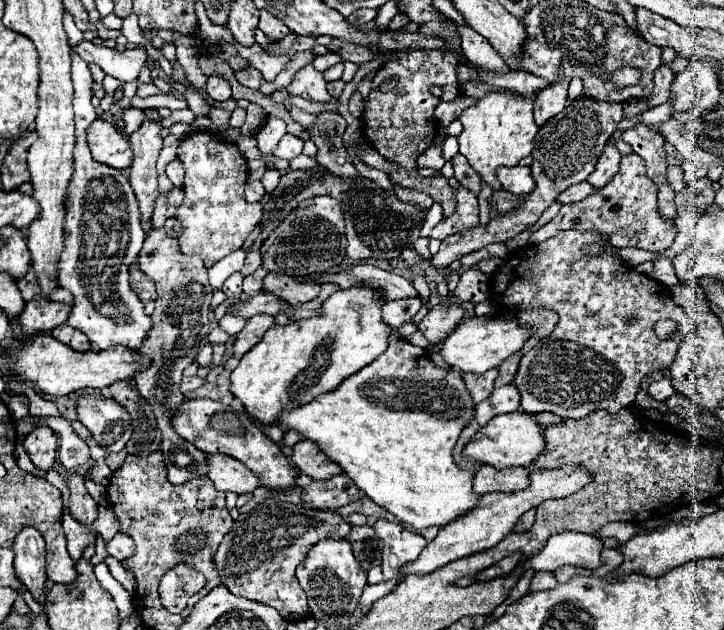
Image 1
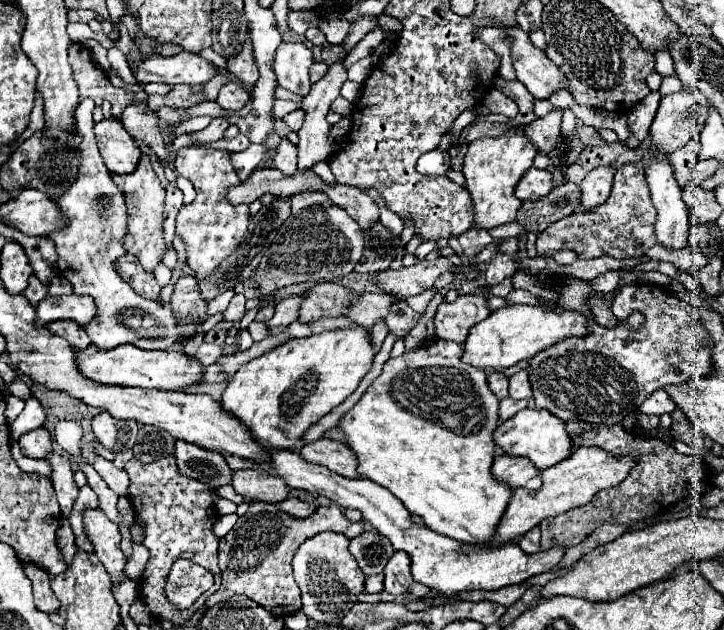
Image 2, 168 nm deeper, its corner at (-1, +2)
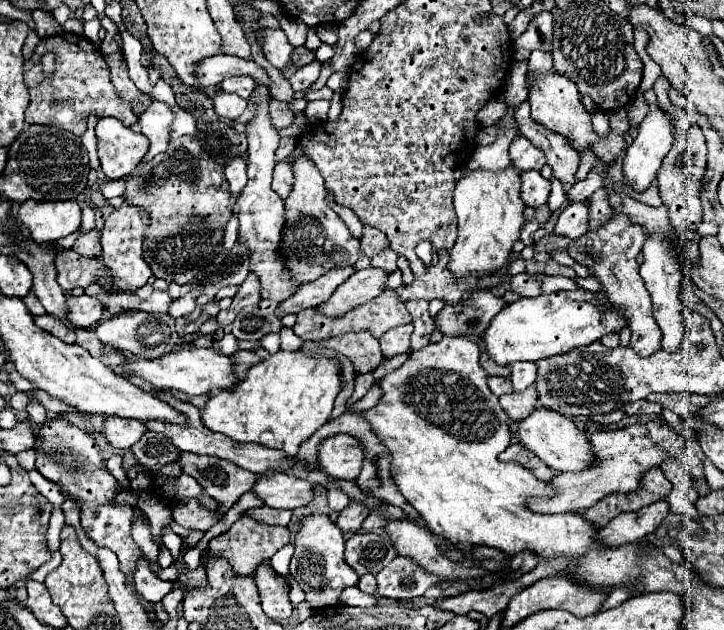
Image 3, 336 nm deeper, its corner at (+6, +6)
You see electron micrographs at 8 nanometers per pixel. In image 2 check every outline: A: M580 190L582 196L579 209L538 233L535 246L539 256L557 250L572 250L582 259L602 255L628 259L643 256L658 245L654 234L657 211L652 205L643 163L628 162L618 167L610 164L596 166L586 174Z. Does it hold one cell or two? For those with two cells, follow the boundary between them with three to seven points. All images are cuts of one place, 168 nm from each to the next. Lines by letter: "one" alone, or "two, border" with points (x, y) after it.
A: two, border (615, 167), (612, 185), (606, 199), (589, 209), (578, 210)

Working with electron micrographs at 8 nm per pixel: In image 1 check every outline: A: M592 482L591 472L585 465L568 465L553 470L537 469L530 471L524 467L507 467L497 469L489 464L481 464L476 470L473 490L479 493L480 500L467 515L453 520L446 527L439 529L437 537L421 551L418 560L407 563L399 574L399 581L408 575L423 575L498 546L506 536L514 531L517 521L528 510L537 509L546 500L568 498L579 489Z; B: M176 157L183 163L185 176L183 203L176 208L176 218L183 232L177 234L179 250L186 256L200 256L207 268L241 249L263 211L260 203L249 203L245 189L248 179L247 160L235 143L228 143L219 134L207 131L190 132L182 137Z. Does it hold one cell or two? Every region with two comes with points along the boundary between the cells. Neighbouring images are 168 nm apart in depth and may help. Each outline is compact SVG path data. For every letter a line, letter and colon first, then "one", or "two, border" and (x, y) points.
A: two, border (530, 471), (530, 482), (522, 489), (492, 491), (480, 495)
B: one

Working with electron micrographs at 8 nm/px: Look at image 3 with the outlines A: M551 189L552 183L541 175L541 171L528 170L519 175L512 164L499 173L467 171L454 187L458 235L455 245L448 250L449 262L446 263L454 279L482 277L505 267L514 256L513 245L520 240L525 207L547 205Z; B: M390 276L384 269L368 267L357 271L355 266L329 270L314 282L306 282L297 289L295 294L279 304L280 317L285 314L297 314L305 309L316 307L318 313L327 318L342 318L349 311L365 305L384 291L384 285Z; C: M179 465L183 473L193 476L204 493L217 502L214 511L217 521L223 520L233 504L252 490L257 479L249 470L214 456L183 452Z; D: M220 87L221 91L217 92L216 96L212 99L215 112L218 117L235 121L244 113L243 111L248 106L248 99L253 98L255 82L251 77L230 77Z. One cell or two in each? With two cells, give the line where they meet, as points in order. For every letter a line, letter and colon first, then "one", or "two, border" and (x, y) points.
A: two, border (520, 175), (519, 197), (525, 206)
B: two, border (358, 271), (355, 271), (326, 299), (315, 306)
C: one
D: two, border (221, 91), (236, 93), (246, 101)

